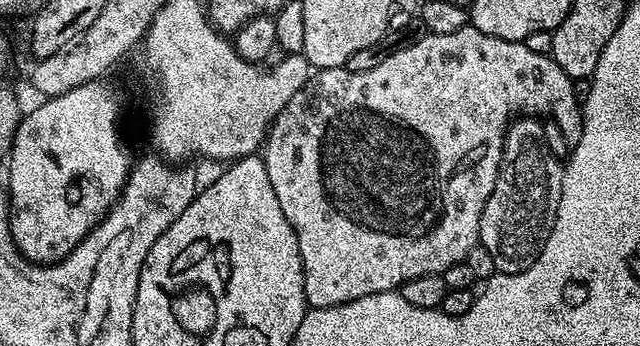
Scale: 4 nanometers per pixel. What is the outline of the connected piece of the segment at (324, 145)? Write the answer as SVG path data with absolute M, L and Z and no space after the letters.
M473 24L460 28L460 32L427 34L425 38L412 44L412 48L404 48L404 52L388 56L384 64L376 64L376 68L368 72L353 74L345 66L318 70L309 82L303 83L300 92L296 92L296 96L292 96L292 100L288 100L288 104L276 115L264 143L268 180L272 180L276 200L280 200L280 208L284 216L288 216L288 224L292 224L296 240L300 244L307 303L314 308L341 306L344 302L360 300L366 294L383 294L386 290L397 291L408 280L416 280L416 276L443 275L445 270L452 268L453 265L465 263L468 252L472 252L472 248L479 245L480 216L484 212L488 196L492 196L492 188L496 188L498 169L502 163L502 149L512 119L521 114L551 114L559 132L562 133L563 140L567 142L567 147L573 148L580 144L580 136L584 132L583 103L580 101L580 94L574 91L574 86L575 79L566 75L554 63L553 58L532 52L525 42L500 40L496 36L488 36Z

